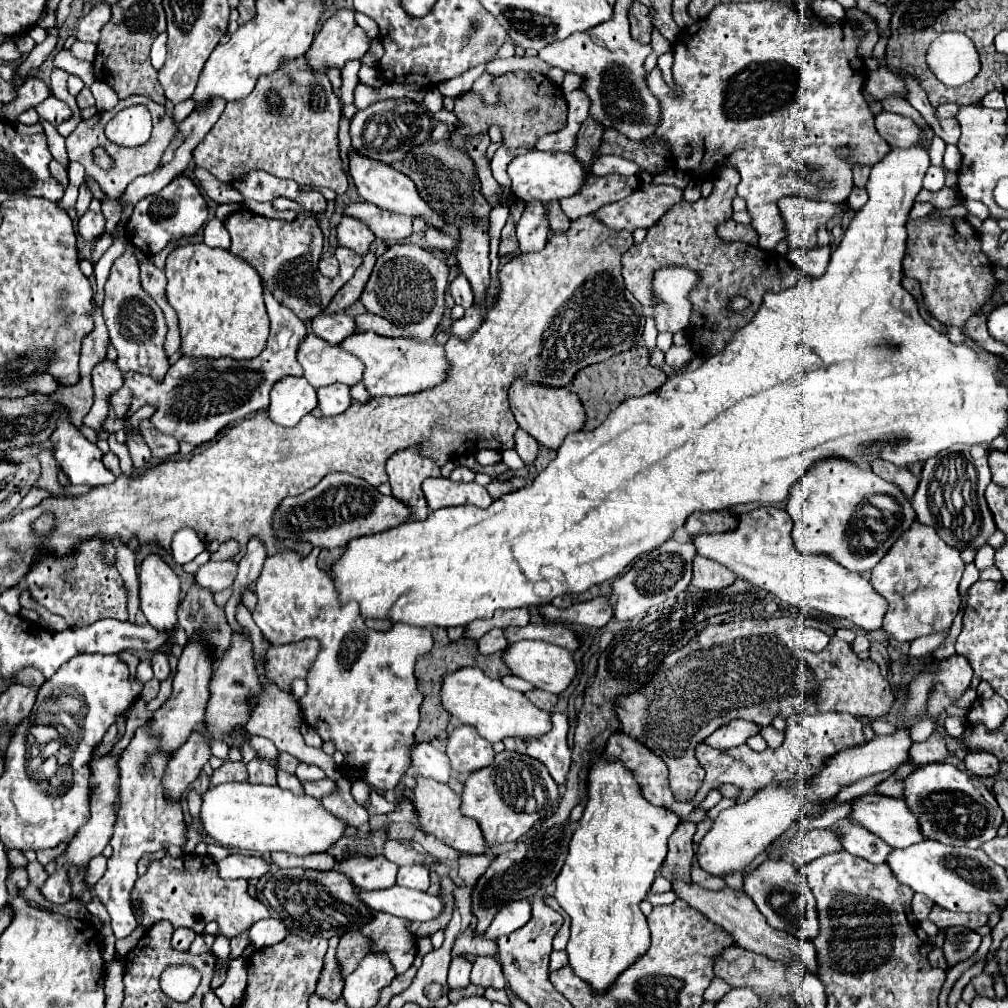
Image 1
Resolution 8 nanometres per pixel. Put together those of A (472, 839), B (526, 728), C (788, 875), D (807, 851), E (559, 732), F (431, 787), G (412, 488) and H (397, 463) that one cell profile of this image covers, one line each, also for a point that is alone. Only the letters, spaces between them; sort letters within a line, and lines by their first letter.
A F
B
C
D
E
G H

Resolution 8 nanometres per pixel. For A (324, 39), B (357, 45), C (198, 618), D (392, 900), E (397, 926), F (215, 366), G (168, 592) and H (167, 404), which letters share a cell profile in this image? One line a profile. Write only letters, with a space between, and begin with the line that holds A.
A B
C
D
E
F H
G

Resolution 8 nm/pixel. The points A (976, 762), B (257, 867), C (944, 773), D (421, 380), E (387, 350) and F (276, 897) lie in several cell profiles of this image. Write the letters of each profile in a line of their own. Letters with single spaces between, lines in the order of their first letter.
A
B
C
D E
F

